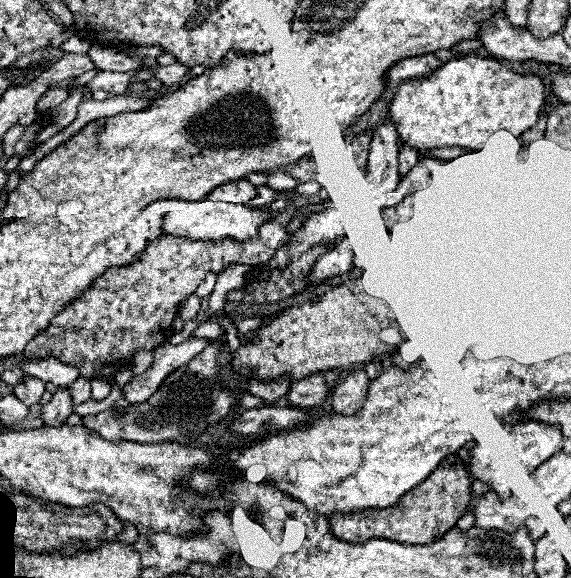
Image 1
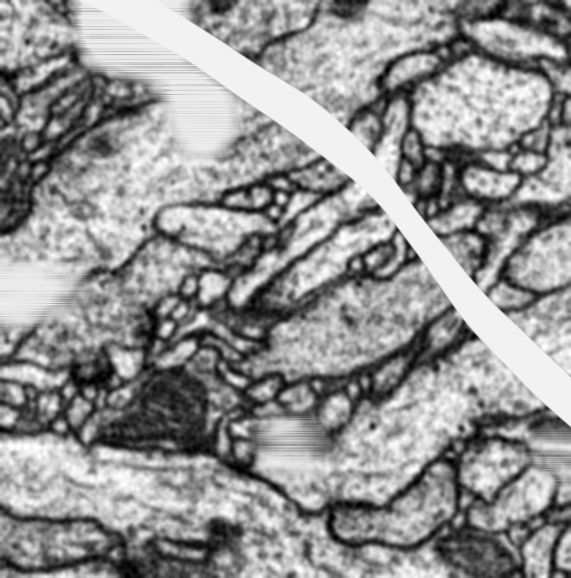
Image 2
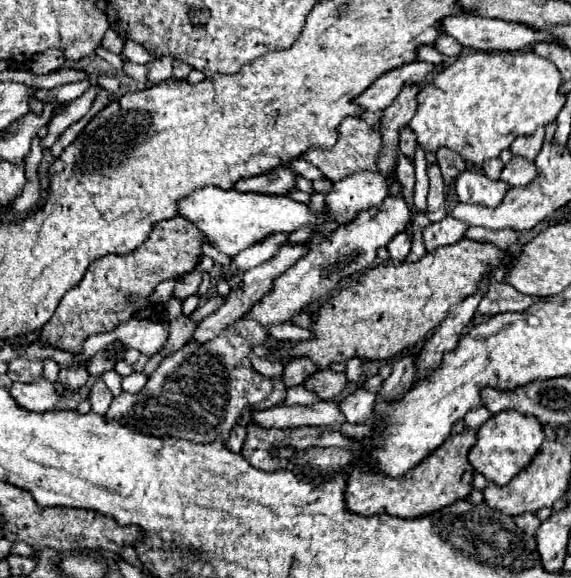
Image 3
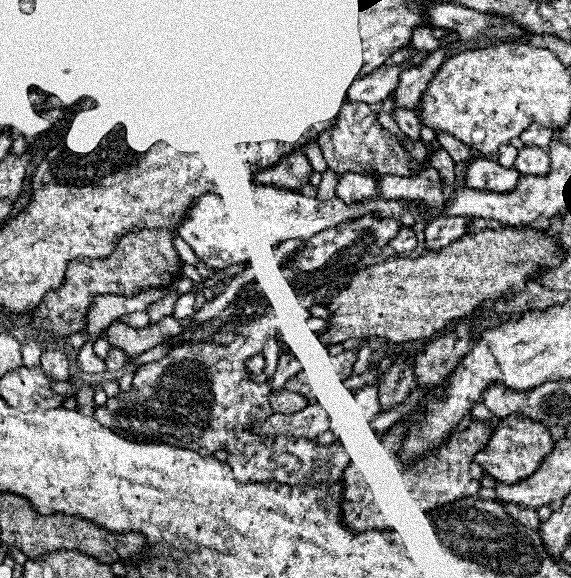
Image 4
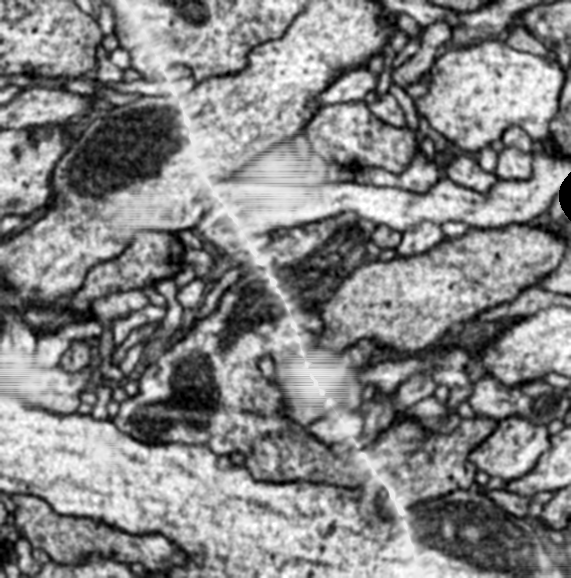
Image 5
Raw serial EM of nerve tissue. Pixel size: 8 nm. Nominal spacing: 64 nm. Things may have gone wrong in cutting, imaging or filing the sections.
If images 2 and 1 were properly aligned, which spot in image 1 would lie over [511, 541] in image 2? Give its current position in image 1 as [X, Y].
[528, 533]

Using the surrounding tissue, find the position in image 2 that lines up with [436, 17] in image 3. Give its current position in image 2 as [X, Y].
[441, 11]

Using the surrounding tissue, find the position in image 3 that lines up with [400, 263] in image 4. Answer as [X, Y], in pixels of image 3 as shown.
[394, 269]

